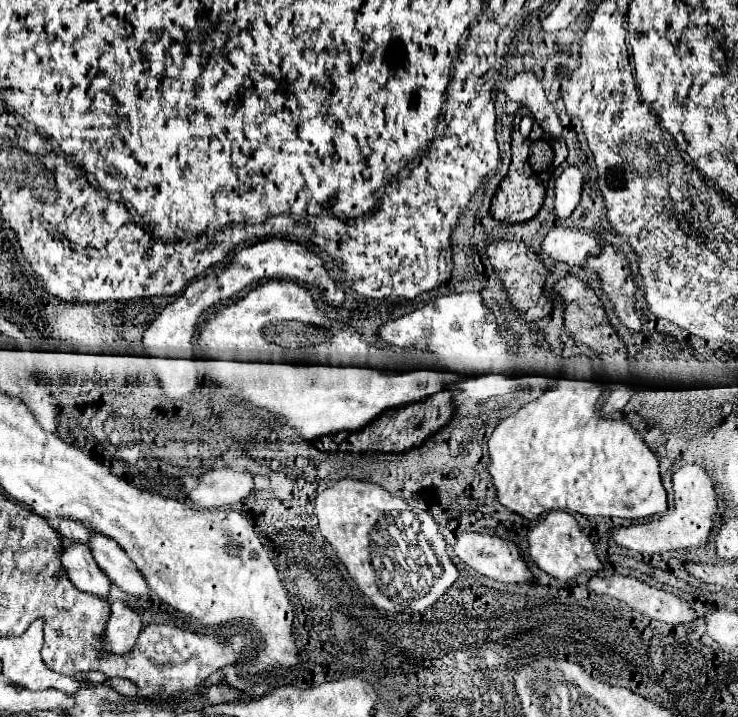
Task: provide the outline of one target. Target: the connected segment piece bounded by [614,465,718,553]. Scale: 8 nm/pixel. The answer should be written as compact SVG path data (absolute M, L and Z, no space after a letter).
M684 465L674 477L674 493L676 507L672 511L664 511L662 517L650 517L644 523L634 523L628 527L614 529L614 541L620 547L638 551L638 553L658 553L658 551L678 551L678 549L698 549L704 547L712 529L712 519L718 511L716 493L712 487L710 475L700 465Z

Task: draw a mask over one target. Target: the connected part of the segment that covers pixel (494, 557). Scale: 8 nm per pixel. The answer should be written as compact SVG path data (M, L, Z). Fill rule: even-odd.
M462 533L456 541L454 547L458 559L462 559L468 567L476 569L480 575L490 577L494 581L506 583L506 585L516 585L516 583L528 583L532 581L532 573L518 549L516 543L504 541L500 537L492 537L488 533Z

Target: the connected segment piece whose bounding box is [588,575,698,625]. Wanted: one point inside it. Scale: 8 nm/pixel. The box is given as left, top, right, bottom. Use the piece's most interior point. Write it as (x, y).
(654, 603)

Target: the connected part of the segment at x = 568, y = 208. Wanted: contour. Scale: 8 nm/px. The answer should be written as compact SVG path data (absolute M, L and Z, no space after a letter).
M568 167L564 169L564 173L556 179L556 187L554 187L554 215L556 219L566 219L572 215L574 207L580 201L580 193L582 193L582 173L578 171L578 167Z

